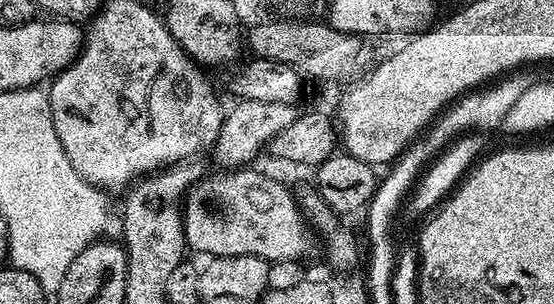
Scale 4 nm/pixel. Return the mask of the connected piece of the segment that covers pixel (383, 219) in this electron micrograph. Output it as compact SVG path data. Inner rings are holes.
M530 71L511 72L509 75L503 76L497 83L491 84L485 91L459 97L457 101L443 109L425 131L410 142L410 145L398 156L398 160L385 170L386 177L384 173L378 182L378 188L374 190L374 197L370 200L368 212L365 214L365 216L367 215L365 232L368 235L392 237L390 220L393 219L398 204L402 200L403 204L411 190L418 185L420 171L425 170L431 162L437 160L450 145L455 143L458 137L475 131L486 131L489 125L501 126L502 120L511 110L516 99L536 82L536 77L526 72Z

